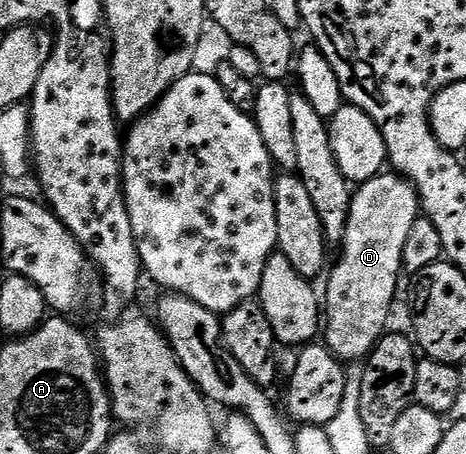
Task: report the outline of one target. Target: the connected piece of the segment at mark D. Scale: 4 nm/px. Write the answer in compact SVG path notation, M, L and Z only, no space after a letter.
M392 171L381 172L380 176L372 177L369 181L363 182L353 192L352 195L352 206L350 207L350 215L348 216L348 222L346 223L346 231L344 232L344 240L339 246L340 258L335 261L331 266L330 272L327 274L328 277L328 301L326 297L326 333L328 329L328 338L326 338L326 344L337 357L340 358L341 362L347 363L351 361L358 361L367 358L368 354L372 352L372 348L376 346L377 341L384 336L386 332L386 317L390 312L391 301L395 297L396 285L402 278L402 270L404 267L404 260L402 259L402 247L406 247L406 239L410 236L410 226L414 223L414 219L421 216L422 210L420 207L420 196L416 193L416 186L408 180L407 177L397 175Z

